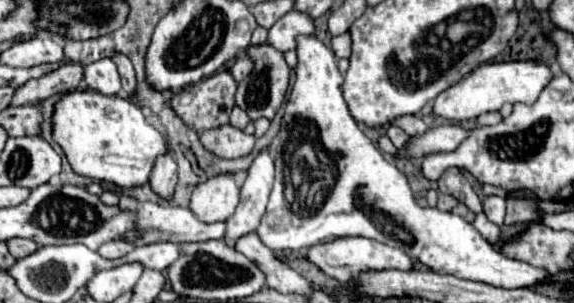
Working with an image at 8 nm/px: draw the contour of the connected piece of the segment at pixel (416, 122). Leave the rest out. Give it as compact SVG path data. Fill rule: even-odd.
M404 114L404 116L398 116L392 120L396 126L400 126L406 134L410 136L416 136L416 134L424 134L424 130L428 128L424 124L424 120L418 116L418 114Z

